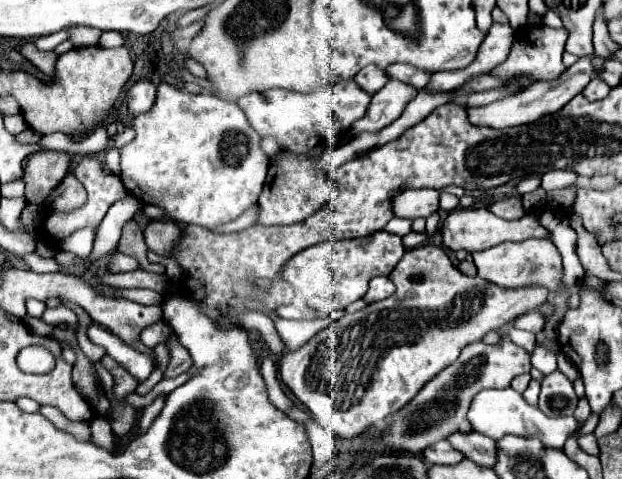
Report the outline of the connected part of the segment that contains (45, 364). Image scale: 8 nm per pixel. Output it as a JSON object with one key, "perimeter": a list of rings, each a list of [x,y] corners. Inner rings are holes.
{"perimeter":[[[32,345],[17,354],[17,366],[29,374],[47,374],[53,370],[55,356],[42,346]]]}

